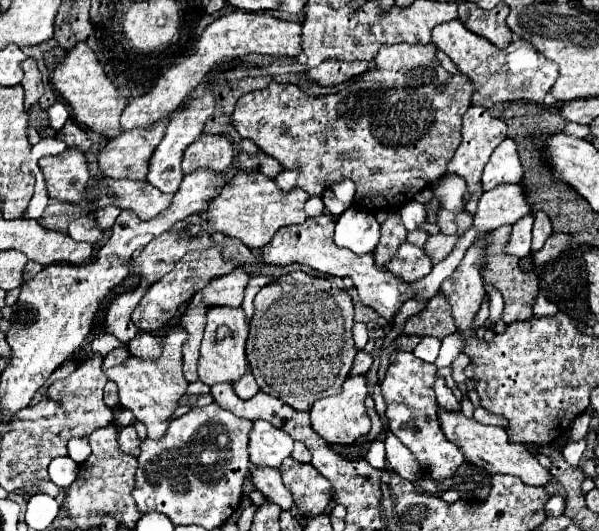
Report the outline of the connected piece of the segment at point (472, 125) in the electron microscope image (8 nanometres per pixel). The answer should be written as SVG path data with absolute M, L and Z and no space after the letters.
M470 107L464 117L462 117L462 143L456 151L456 155L452 157L452 161L448 163L448 171L454 171L456 175L462 175L468 183L468 191L466 191L466 199L476 191L476 189L481 189L481 177L482 169L484 165L488 163L494 147L498 147L498 143L506 137L506 125L502 119L498 117L492 117L484 107Z

